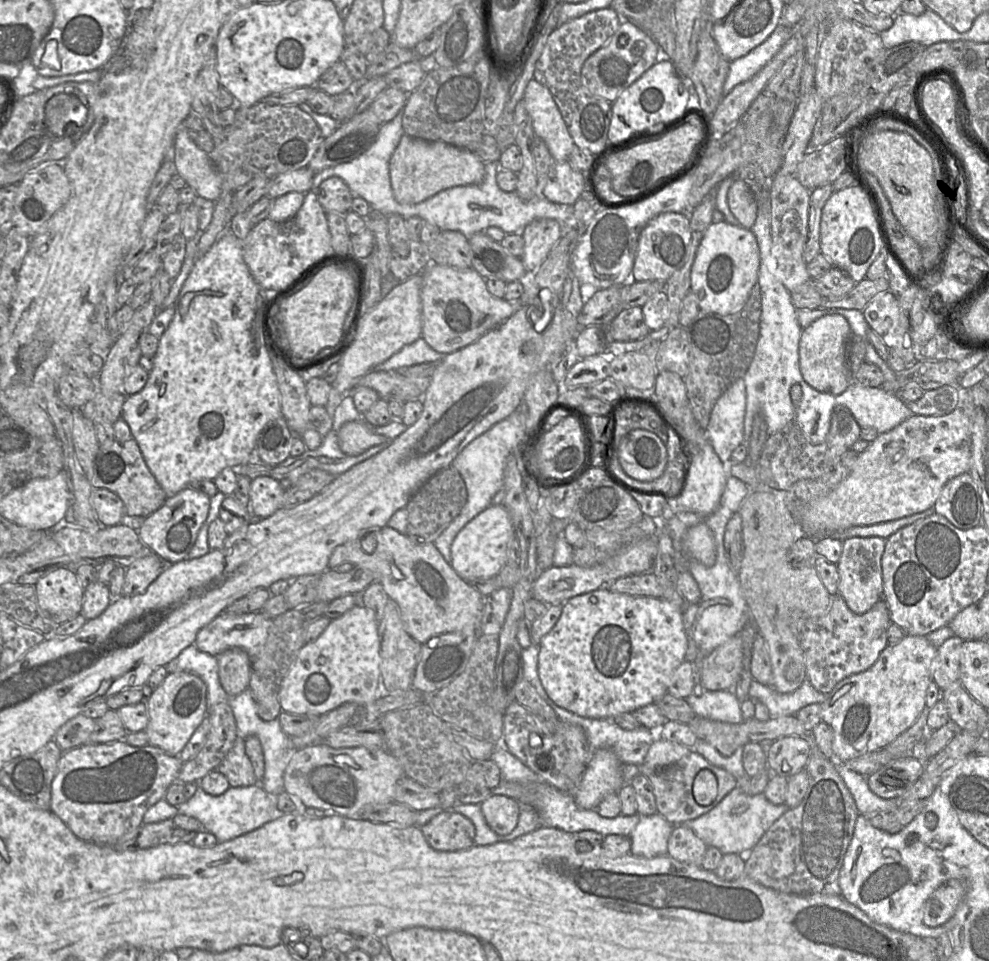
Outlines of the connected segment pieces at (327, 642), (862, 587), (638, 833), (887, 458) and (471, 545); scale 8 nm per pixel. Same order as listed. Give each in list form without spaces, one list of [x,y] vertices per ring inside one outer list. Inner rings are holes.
[[[353,594],[359,597],[359,602],[349,611],[344,613],[338,618],[332,619],[323,633],[313,642],[306,643],[298,652],[297,657],[291,664],[289,671],[283,678],[279,688],[279,701],[283,712],[291,714],[304,715],[304,716],[321,716],[331,710],[334,710],[346,703],[355,703],[361,709],[363,709],[363,717],[359,723],[354,726],[356,729],[365,729],[374,723],[379,723],[380,712],[376,708],[376,690],[378,688],[378,682],[381,678],[380,672],[380,633],[379,622],[376,620],[374,612],[364,607],[360,602],[360,594]]]
[[[878,536],[851,537],[843,540],[843,549],[838,561],[840,594],[850,610],[862,614],[870,610],[874,604],[883,598],[884,586],[881,560],[886,545],[886,539]]]
[[[658,813],[640,816],[639,822],[629,836],[630,853],[644,858],[667,854],[667,843],[673,827]]]
[[[955,408],[951,413],[943,416],[922,416],[912,415],[907,418],[893,429],[879,433],[877,438],[873,440],[869,446],[862,452],[860,452],[852,464],[849,473],[826,495],[819,497],[818,499],[810,502],[800,503],[794,507],[794,517],[798,523],[800,533],[802,535],[817,539],[824,535],[829,535],[833,532],[837,532],[852,526],[861,526],[876,524],[886,521],[892,521],[900,519],[906,516],[910,516],[916,513],[923,512],[934,506],[938,499],[943,486],[953,477],[962,473],[966,473],[970,468],[971,459],[971,434],[970,434],[970,421],[961,408]]]
[[[491,504],[456,535],[451,545],[451,566],[465,581],[496,576],[507,564],[507,545],[514,535],[510,515],[503,504]]]

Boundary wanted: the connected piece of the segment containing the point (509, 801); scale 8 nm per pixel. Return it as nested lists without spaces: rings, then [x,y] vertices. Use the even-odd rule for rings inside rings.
[[[492,795],[481,806],[487,824],[497,834],[508,835],[517,826],[520,815],[518,801],[504,795]]]

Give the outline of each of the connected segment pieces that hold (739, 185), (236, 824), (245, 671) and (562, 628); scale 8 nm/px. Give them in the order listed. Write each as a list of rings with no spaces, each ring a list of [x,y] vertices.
[[[735,180],[728,191],[728,205],[740,226],[751,229],[757,216],[757,204],[749,185]]]
[[[260,784],[229,787],[219,796],[210,795],[197,786],[195,794],[176,807],[179,814],[200,821],[204,830],[212,833],[218,842],[226,842],[254,831],[273,820],[274,815],[279,811],[276,806],[276,797],[269,795]]]
[[[233,647],[215,656],[219,680],[225,692],[235,697],[249,686],[251,661],[245,650]]]
[[[599,588],[563,604],[559,620],[539,643],[538,675],[556,705],[584,718],[610,719],[656,703],[668,693],[671,676],[685,661],[686,651],[683,609],[663,598],[631,596]]]

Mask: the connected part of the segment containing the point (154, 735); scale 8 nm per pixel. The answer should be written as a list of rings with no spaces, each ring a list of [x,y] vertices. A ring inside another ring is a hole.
[[[171,673],[158,688],[147,694],[144,702],[148,711],[148,724],[144,729],[148,736],[148,745],[159,747],[168,754],[176,756],[180,754],[207,715],[207,687],[196,674]]]

